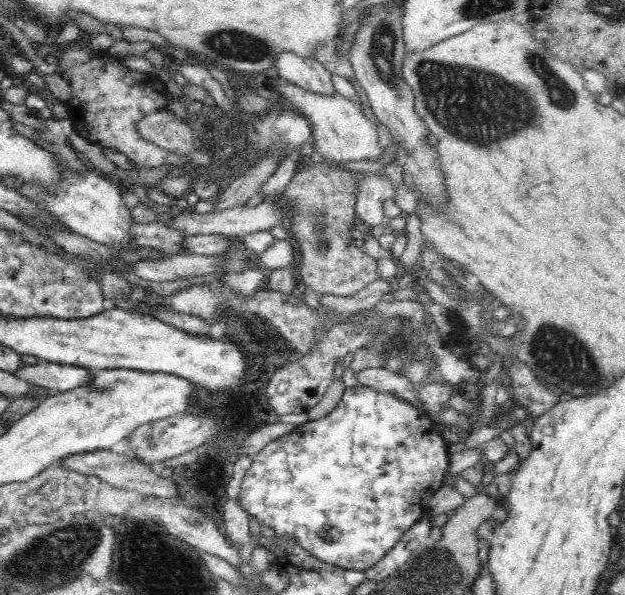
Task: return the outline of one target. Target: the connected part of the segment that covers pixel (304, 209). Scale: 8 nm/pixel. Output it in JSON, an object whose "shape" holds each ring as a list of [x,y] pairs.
{"shape":[[[315,159],[302,165],[275,198],[285,210],[283,224],[299,253],[294,271],[303,277],[307,288],[319,294],[355,296],[363,287],[380,279],[378,261],[351,241],[351,232],[360,227],[356,202],[358,186],[366,174],[335,168]]]}

